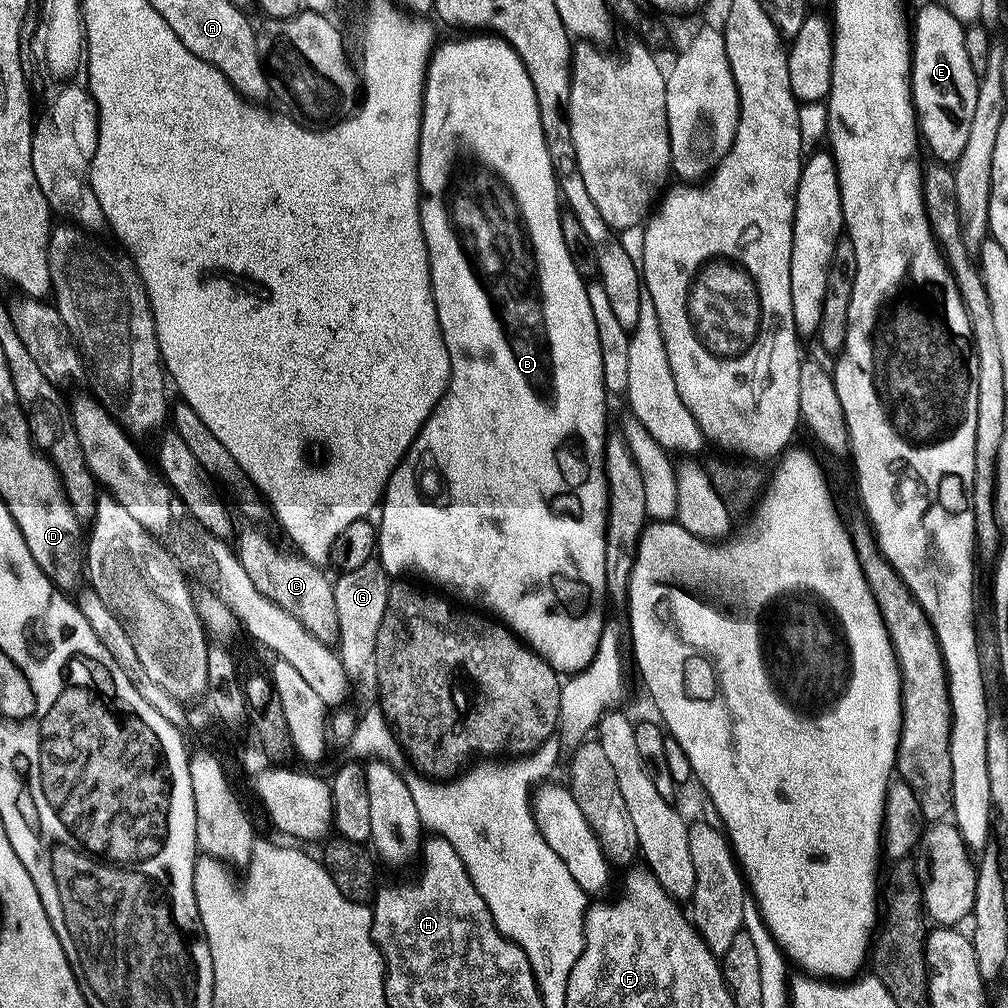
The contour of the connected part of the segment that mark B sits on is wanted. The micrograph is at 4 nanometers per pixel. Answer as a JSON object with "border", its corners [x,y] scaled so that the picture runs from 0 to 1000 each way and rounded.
{"border":[[[465,36],[468,36],[465,40],[438,43],[429,53],[425,74],[421,76],[421,116],[417,134],[417,219],[429,265],[429,295],[438,323],[440,345],[446,347],[448,378],[405,452],[387,474],[375,515],[375,555],[386,569],[418,567],[435,582],[453,587],[462,598],[469,599],[464,601],[487,609],[501,623],[511,627],[551,667],[570,669],[580,667],[589,657],[601,622],[599,602],[605,599],[601,562],[603,476],[599,473],[599,442],[605,436],[605,389],[599,379],[598,345],[585,304],[583,282],[573,272],[558,232],[556,183],[552,180],[552,163],[544,148],[545,132],[538,121],[530,81],[516,55],[495,36]]]}

